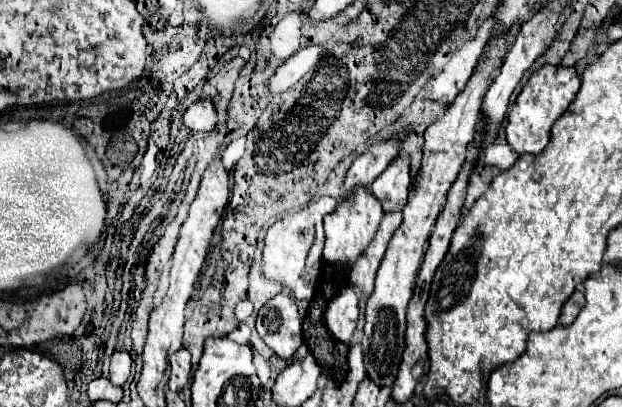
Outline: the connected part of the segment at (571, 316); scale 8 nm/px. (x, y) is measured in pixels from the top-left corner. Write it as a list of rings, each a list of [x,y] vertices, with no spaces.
[[[574,292],[566,304],[562,306],[562,312],[560,312],[560,324],[572,324],[576,320],[576,314],[582,310],[584,306],[584,294],[582,292]]]

